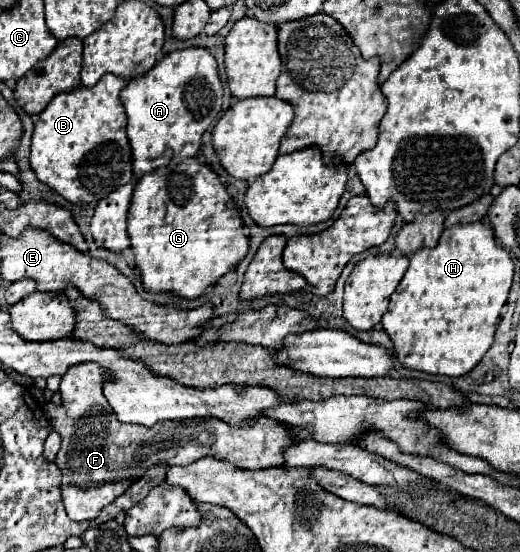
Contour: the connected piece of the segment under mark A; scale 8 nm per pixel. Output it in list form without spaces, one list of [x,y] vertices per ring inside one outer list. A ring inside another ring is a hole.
[[[190,46],[184,50],[174,50],[156,62],[154,68],[144,74],[132,76],[120,92],[122,104],[128,114],[128,140],[134,152],[134,176],[156,170],[168,164],[172,158],[188,158],[198,154],[202,134],[216,120],[222,110],[222,80],[218,76],[218,62],[208,48]]]

